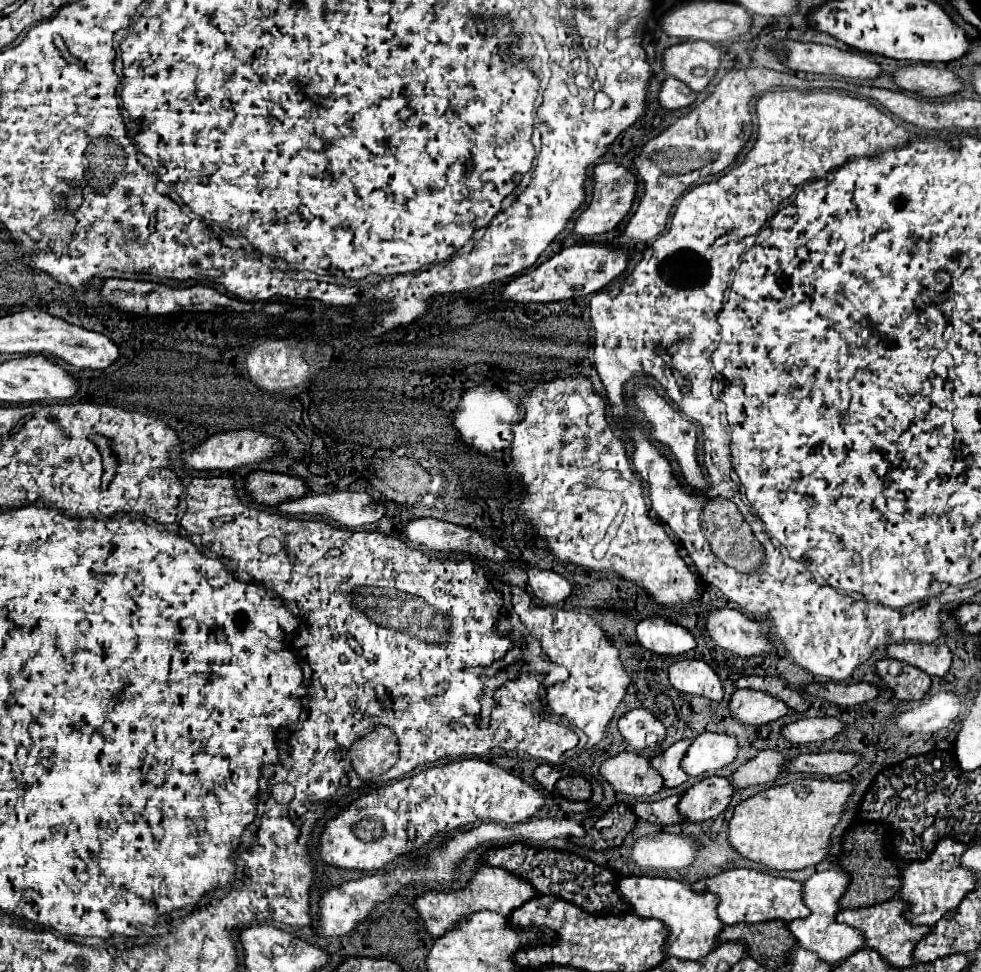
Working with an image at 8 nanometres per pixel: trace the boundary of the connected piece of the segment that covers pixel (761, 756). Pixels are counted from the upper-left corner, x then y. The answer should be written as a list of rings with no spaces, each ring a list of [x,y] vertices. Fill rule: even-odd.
[[[761,750],[747,764],[739,766],[739,770],[729,780],[735,788],[745,788],[751,784],[769,784],[783,774],[787,762],[789,758],[777,750]]]

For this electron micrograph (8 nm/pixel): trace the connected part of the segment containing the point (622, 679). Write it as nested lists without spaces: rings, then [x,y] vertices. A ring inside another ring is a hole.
[[[516,586],[512,587],[511,604],[531,635],[541,640],[541,648],[549,654],[549,660],[569,670],[569,678],[565,682],[547,688],[549,706],[545,710],[549,714],[565,716],[573,726],[583,730],[589,738],[589,746],[599,744],[617,706],[625,698],[627,686],[631,684],[631,678],[619,660],[619,650],[595,620],[577,609],[538,607],[524,589]]]

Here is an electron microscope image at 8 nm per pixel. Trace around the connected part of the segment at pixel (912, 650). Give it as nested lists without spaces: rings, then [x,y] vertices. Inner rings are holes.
[[[891,644],[887,646],[887,656],[895,660],[903,660],[907,664],[915,664],[923,668],[929,676],[945,676],[951,668],[953,654],[945,644]]]

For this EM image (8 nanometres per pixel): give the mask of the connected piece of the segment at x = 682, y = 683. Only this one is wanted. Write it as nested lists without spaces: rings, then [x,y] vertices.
[[[679,660],[669,668],[671,684],[685,694],[701,694],[709,700],[723,700],[723,686],[717,672],[703,660]]]

